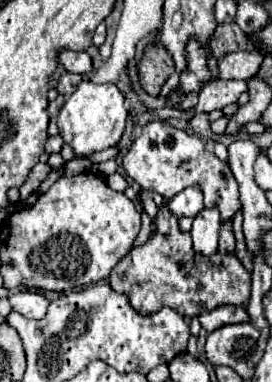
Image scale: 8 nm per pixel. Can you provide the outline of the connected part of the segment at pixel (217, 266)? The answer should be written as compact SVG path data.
M164 207L158 213L158 231L144 245L132 249L110 273L110 285L118 293L126 293L136 311L148 315L162 305L172 307L180 315L196 317L220 305L246 305L250 299L250 273L236 255L214 253L210 257L192 249L188 233L178 229L178 219Z

